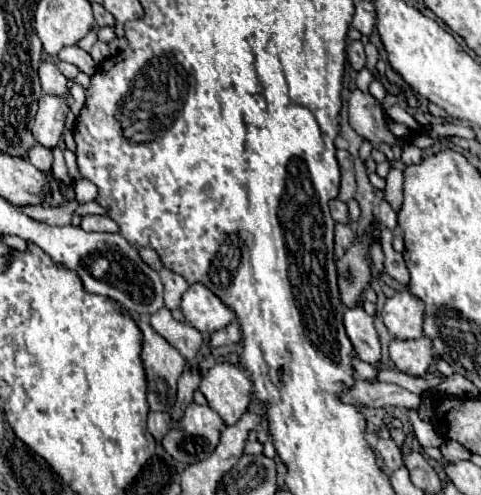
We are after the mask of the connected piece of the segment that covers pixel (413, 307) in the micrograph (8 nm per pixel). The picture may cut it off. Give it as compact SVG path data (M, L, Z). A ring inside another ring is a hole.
M409 291L395 293L383 307L383 323L395 339L419 339L423 337L423 303Z

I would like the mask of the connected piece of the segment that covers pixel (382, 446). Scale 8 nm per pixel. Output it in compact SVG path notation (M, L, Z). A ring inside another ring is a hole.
M377 439L375 451L377 451L377 455L383 459L387 471L395 471L395 469L403 467L403 453L401 453L401 449L395 445L393 439Z

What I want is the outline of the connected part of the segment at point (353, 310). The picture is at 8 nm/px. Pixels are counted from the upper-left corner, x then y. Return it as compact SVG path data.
M361 305L357 307L347 307L343 315L345 331L353 343L355 355L361 361L367 361L369 365L377 367L381 359L381 347L377 339L377 331L373 327L373 317L363 311Z

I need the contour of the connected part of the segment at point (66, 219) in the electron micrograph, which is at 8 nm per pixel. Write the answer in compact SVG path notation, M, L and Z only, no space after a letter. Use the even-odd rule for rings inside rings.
M76 200L64 201L56 207L45 208L42 205L17 207L18 211L27 214L32 219L47 223L51 226L65 226L71 224L72 215L79 207Z

